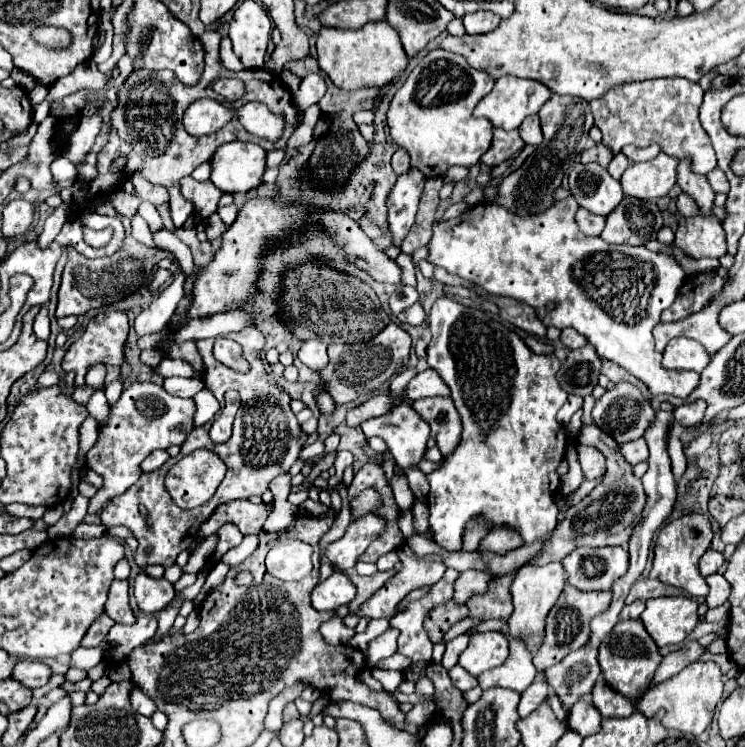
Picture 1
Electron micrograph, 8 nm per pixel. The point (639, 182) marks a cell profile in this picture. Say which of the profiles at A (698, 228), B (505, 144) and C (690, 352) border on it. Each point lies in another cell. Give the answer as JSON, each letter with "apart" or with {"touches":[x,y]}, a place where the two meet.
{"A":"apart","B":"apart","C":"apart"}

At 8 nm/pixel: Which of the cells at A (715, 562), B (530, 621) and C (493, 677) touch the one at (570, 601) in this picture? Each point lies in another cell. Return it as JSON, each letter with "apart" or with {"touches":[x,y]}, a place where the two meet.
{"A":"apart","B":{"touches":[546,616]},"C":{"touches":[533,663]}}

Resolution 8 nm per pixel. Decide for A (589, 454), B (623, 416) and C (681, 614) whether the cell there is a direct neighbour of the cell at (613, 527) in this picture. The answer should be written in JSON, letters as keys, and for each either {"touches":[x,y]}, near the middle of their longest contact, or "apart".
{"A":{"touches":[598,451]},"B":{"touches":[606,433]},"C":"apart"}

